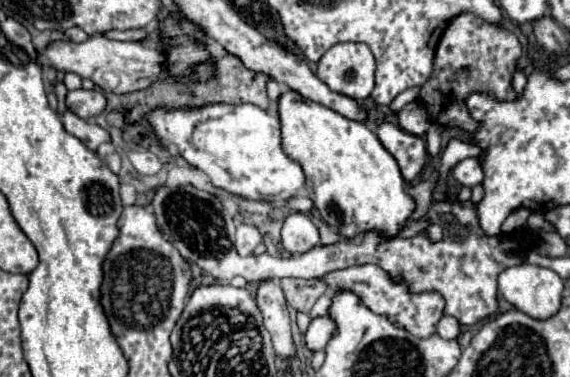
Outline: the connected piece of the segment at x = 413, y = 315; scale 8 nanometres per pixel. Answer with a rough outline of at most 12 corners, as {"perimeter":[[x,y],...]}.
{"perimeter":[[377,264],[321,278],[375,314],[427,338],[443,316],[437,292],[409,294]]}

